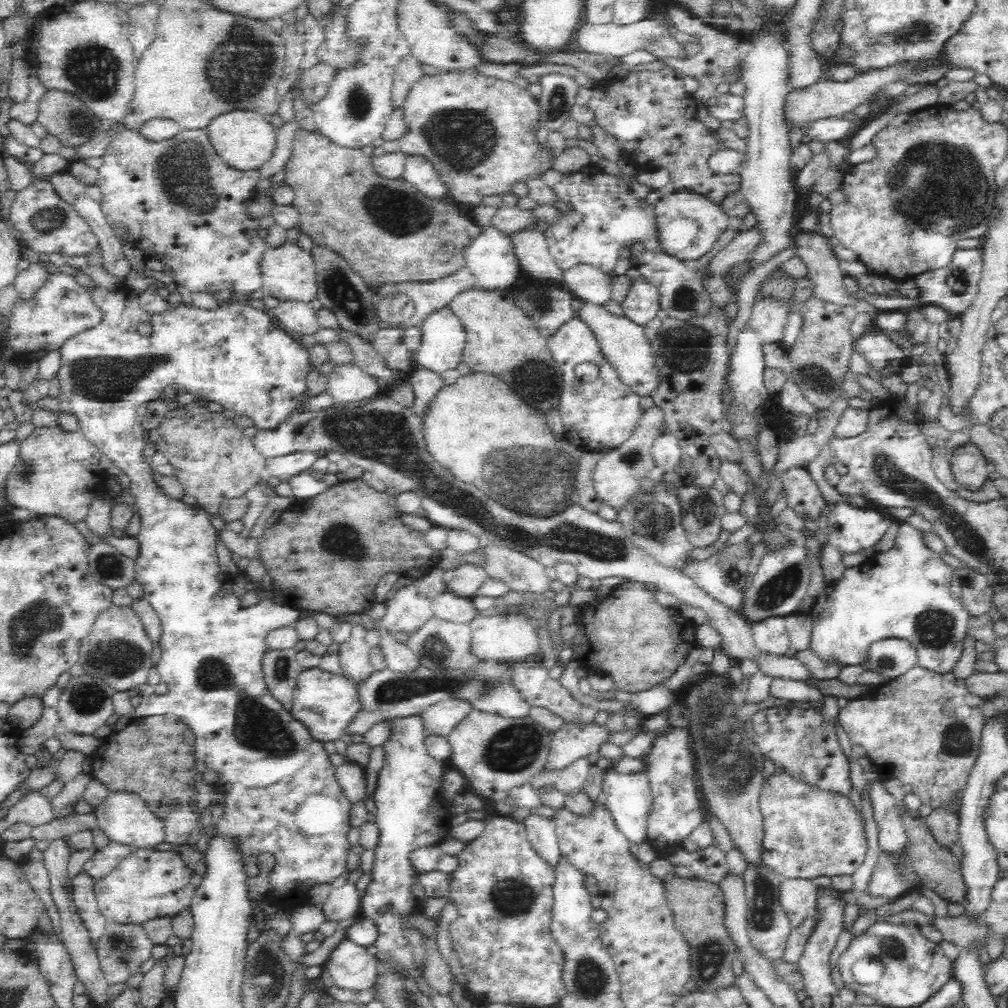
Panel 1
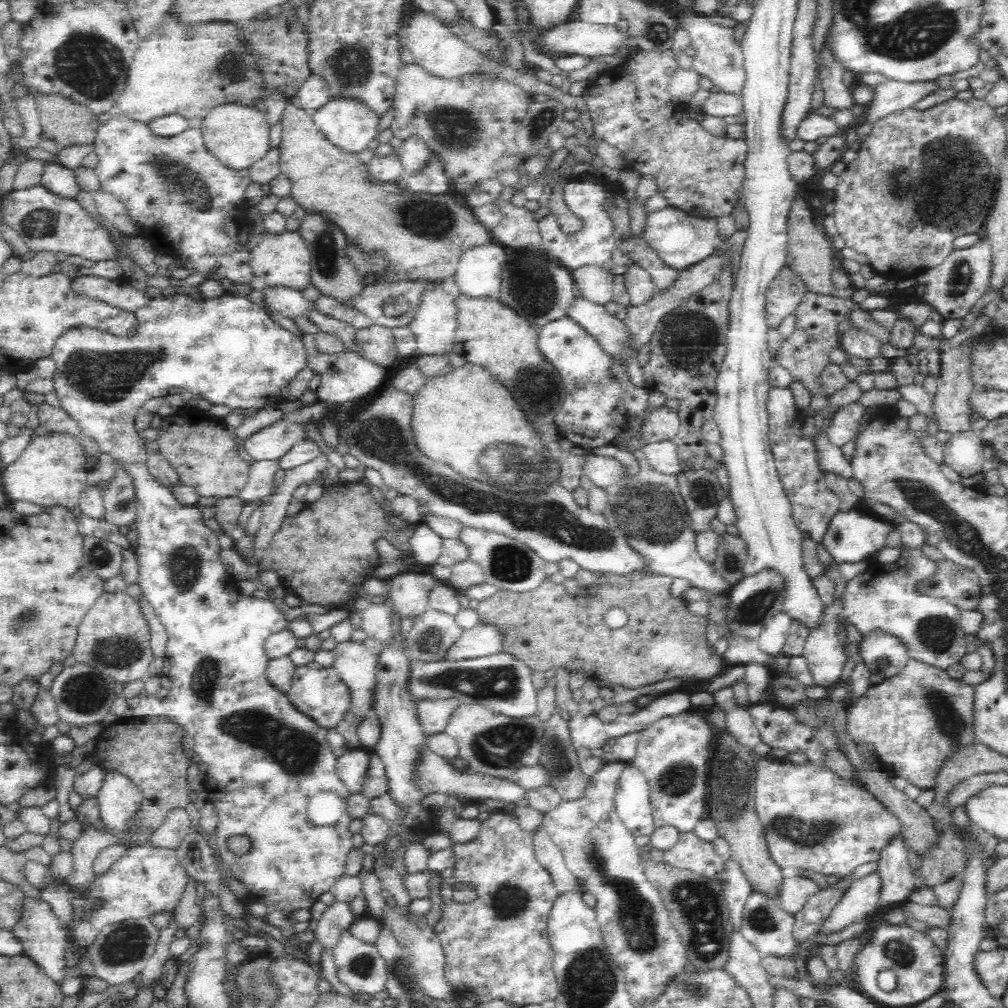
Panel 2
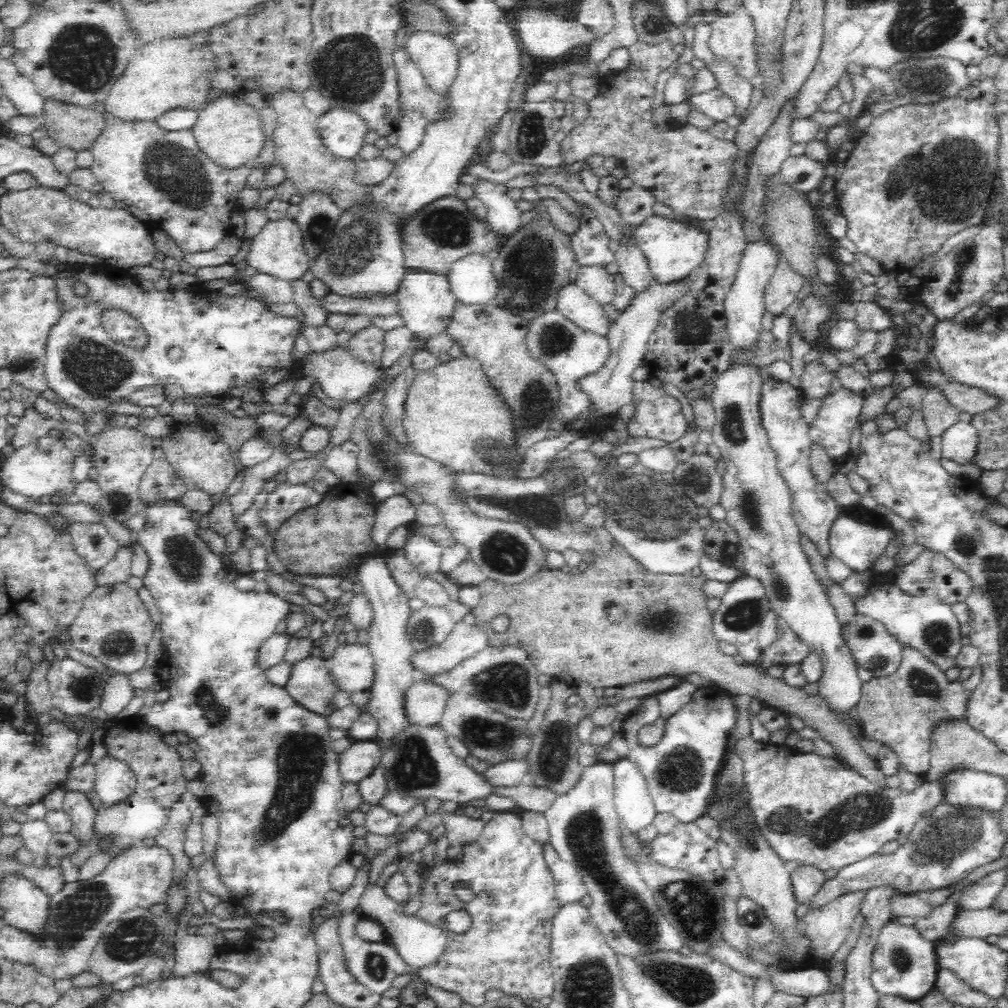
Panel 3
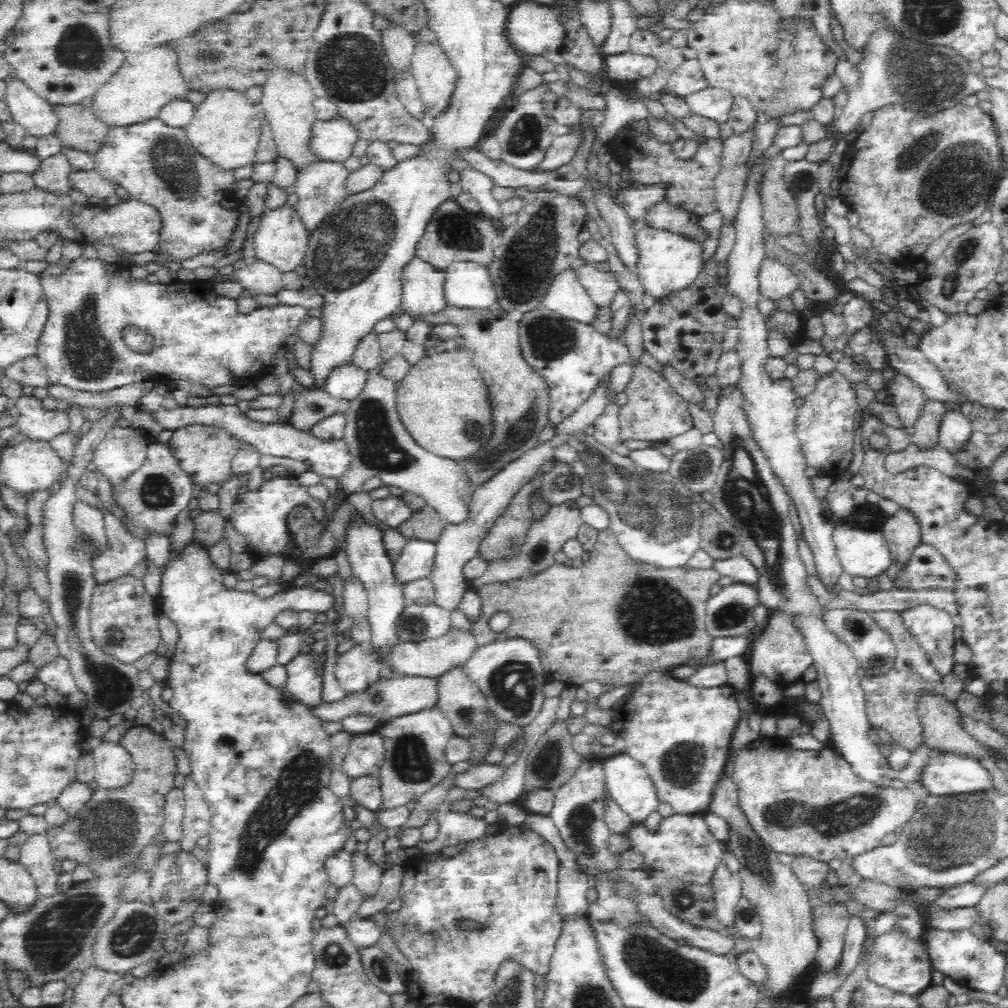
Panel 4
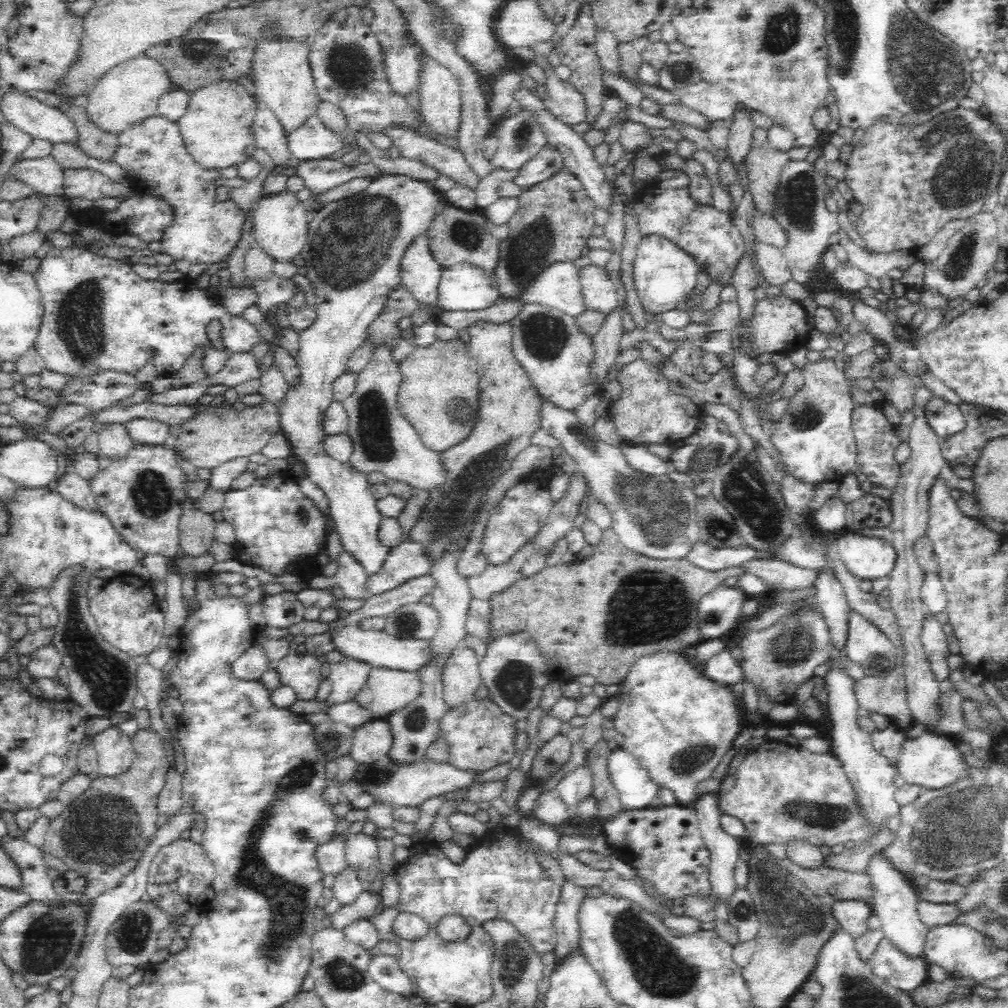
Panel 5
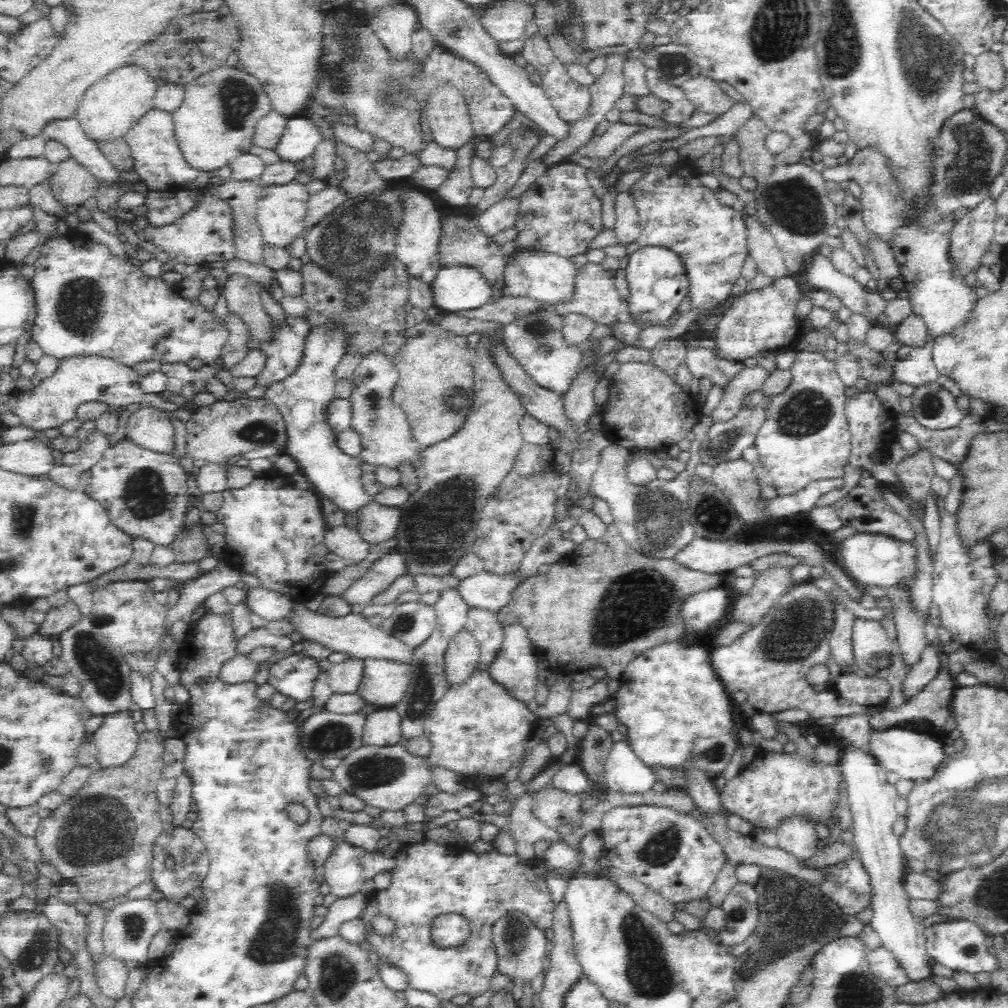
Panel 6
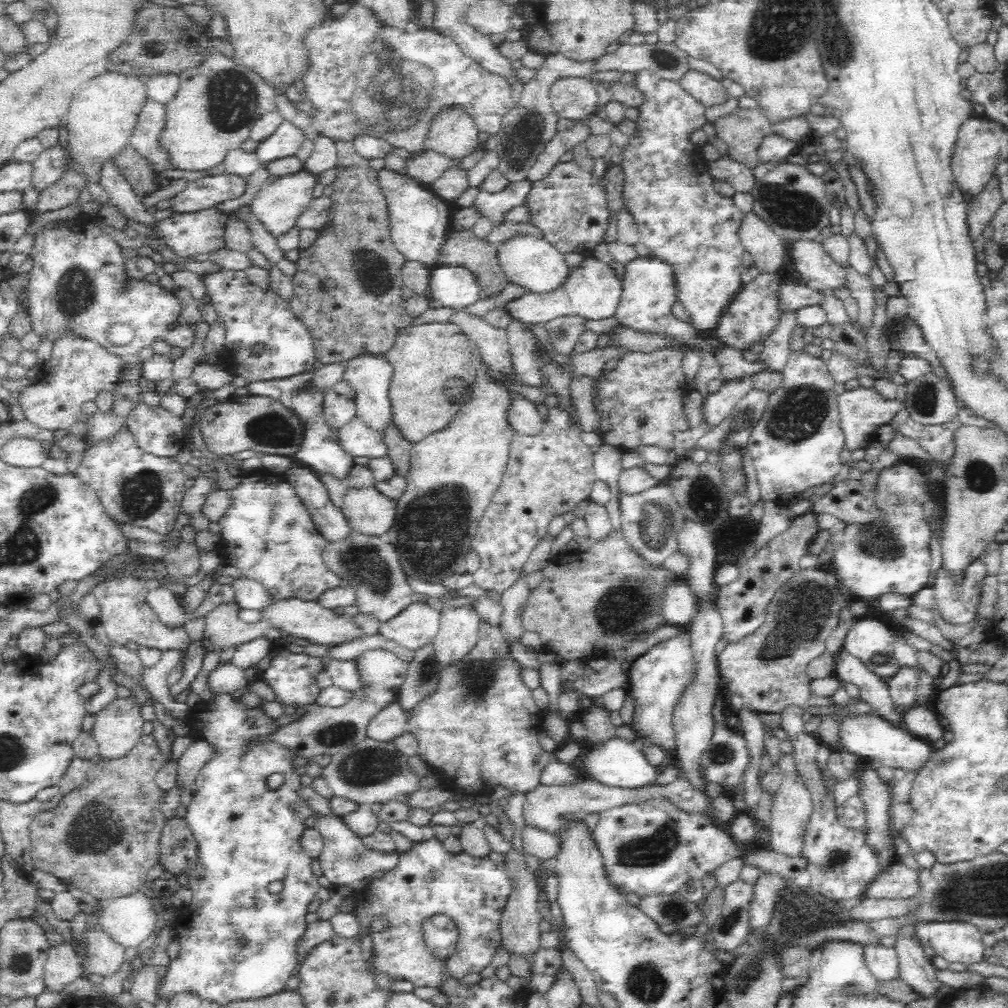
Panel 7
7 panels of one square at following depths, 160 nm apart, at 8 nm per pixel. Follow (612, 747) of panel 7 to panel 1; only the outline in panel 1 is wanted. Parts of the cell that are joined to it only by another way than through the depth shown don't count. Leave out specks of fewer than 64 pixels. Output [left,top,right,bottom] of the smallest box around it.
[601,769,653,845]

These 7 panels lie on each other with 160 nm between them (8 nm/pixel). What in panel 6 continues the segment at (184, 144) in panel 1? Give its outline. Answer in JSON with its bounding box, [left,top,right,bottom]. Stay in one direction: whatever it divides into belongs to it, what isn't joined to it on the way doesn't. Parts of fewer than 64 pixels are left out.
[123,108,235,264]

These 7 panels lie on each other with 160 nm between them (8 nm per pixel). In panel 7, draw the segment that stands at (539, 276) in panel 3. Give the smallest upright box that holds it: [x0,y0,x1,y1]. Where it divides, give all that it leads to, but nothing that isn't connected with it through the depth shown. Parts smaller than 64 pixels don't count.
[525,159,611,255]

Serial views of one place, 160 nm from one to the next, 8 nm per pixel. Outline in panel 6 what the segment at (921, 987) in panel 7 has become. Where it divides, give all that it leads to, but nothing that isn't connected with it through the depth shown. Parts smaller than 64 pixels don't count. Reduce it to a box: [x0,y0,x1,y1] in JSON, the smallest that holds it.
[839,743,933,982]

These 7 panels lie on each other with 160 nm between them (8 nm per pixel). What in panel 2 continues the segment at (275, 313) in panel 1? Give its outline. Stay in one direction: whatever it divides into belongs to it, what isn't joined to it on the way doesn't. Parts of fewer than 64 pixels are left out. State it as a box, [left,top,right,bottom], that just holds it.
[263,285,309,318]

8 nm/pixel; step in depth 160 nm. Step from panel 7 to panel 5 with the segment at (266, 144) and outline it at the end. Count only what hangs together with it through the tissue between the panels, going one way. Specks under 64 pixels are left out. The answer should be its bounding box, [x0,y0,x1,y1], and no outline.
[287,113,347,162]

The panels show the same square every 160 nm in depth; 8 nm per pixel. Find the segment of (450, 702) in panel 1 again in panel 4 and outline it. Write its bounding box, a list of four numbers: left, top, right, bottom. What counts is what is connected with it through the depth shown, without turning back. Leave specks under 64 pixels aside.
[307,673,437,722]

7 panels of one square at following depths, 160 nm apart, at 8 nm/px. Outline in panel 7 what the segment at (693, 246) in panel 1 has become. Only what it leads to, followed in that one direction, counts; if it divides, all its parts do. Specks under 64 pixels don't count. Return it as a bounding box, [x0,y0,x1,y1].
[613,256,781,352]

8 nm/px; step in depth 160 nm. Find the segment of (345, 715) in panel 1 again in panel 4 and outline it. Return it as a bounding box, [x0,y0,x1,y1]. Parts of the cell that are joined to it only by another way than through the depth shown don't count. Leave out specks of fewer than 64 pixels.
[285,653,324,707]

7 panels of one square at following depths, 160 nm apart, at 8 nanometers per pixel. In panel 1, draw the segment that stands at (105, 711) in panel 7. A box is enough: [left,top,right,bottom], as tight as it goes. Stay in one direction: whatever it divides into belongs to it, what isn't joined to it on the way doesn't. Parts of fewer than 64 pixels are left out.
[94,789,164,849]

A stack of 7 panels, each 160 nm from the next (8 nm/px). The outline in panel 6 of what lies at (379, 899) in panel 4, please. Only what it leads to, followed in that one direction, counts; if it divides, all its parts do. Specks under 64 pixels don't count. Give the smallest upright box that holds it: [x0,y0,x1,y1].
[310,892,368,942]

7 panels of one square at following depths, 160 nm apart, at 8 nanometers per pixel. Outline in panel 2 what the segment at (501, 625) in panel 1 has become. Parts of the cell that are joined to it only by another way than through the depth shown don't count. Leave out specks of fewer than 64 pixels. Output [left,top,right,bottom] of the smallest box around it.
[443,622,502,660]

